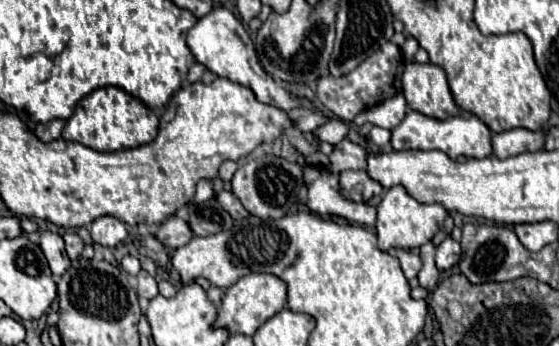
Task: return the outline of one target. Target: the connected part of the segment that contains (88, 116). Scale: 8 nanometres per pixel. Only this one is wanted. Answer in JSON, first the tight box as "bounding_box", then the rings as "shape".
{"bounding_box":[62,87,158,151],"shape":[[[100,87],[88,93],[76,107],[74,115],[66,121],[62,137],[66,141],[76,141],[96,151],[120,151],[134,149],[150,143],[158,133],[158,117],[140,99],[128,95],[118,87]]]}

